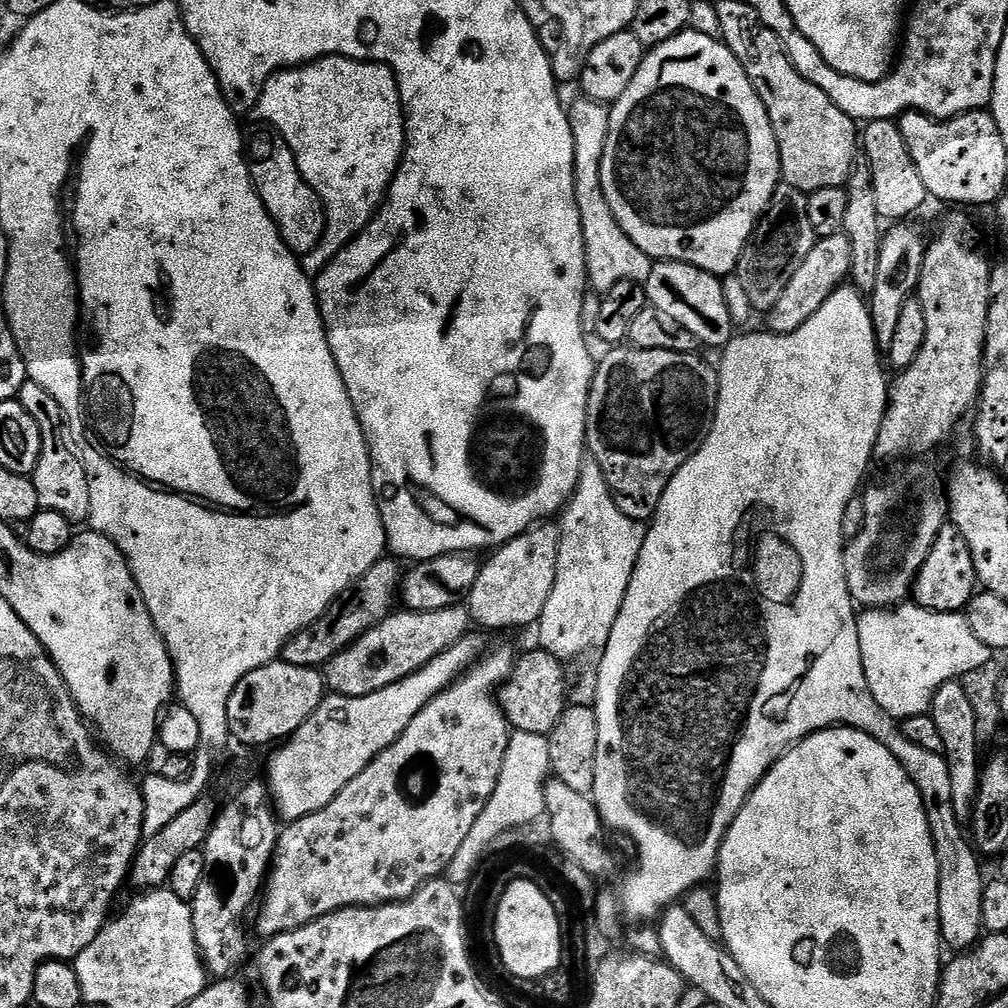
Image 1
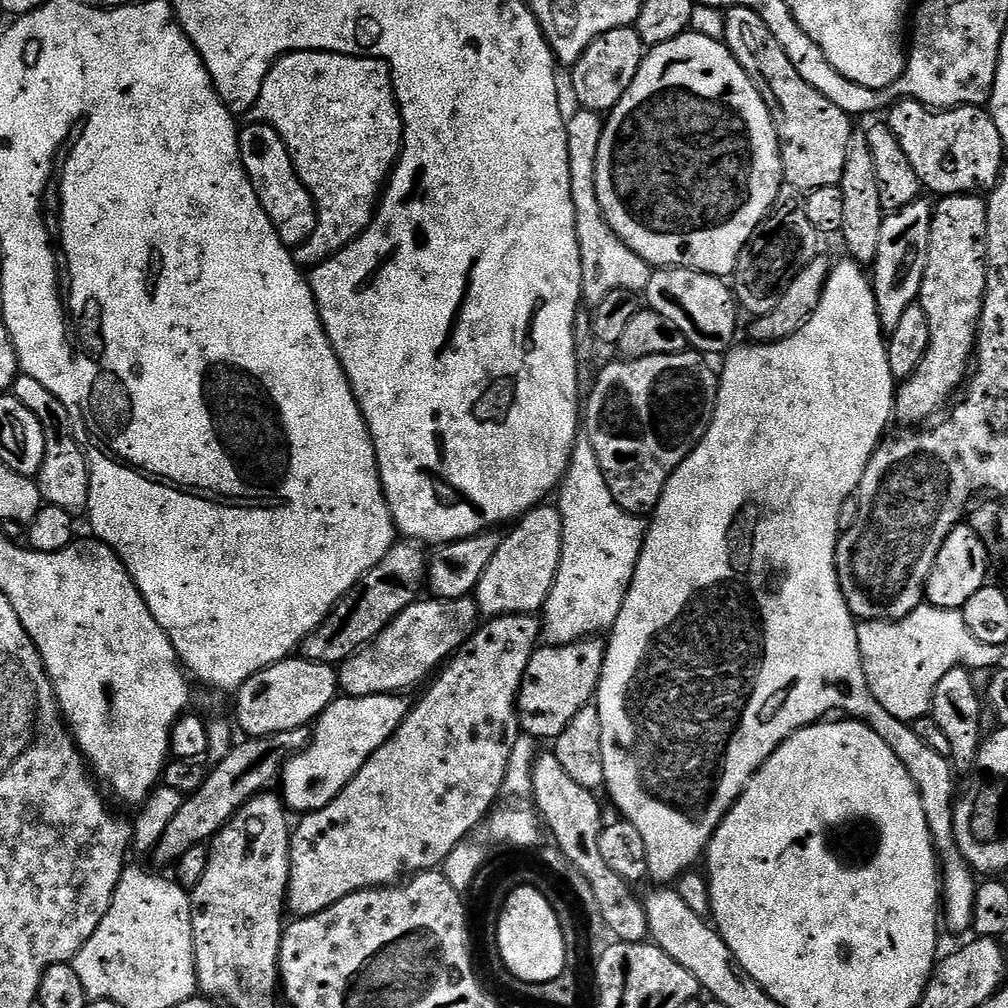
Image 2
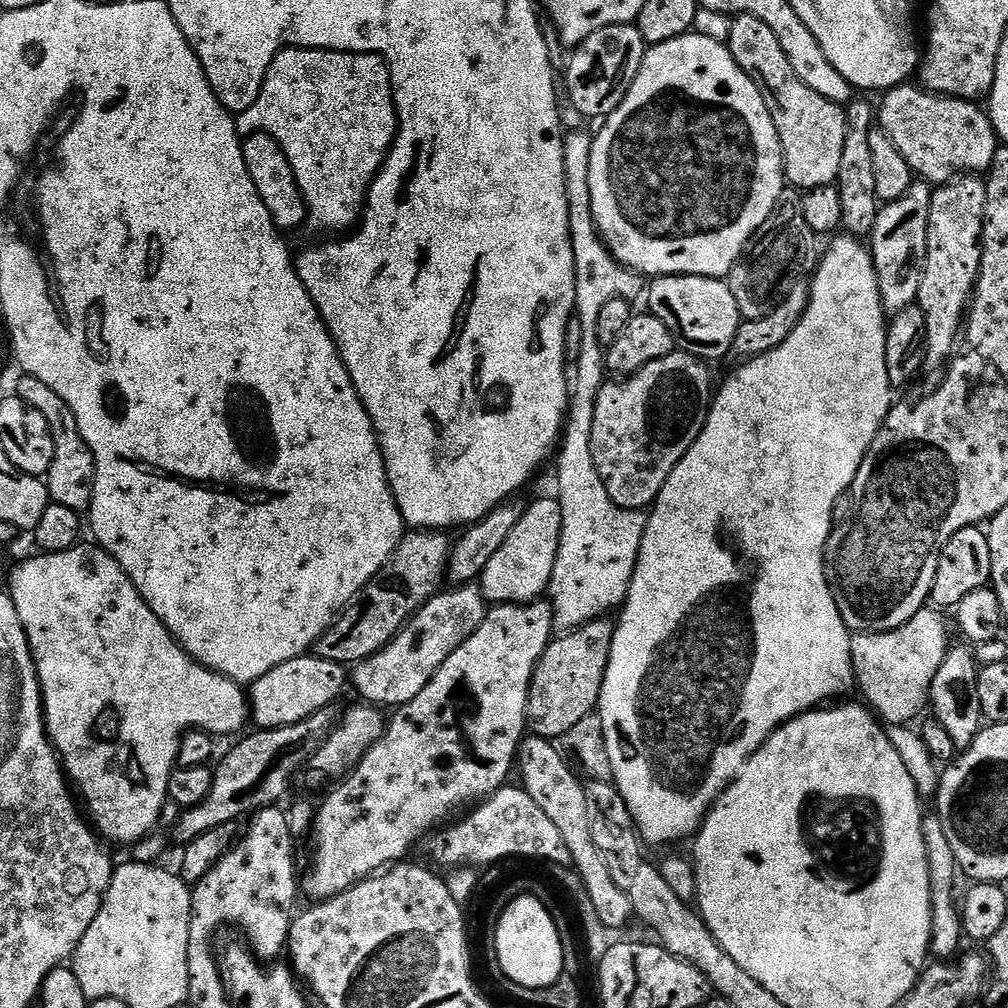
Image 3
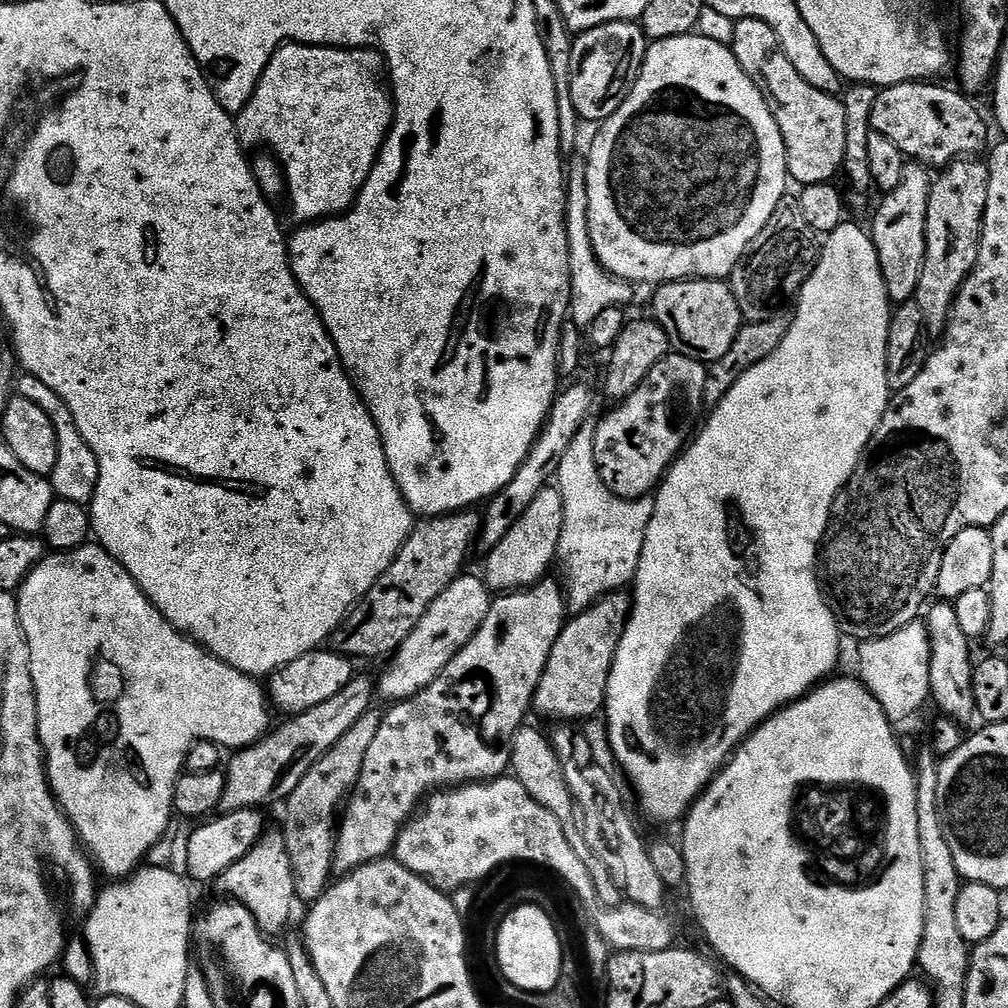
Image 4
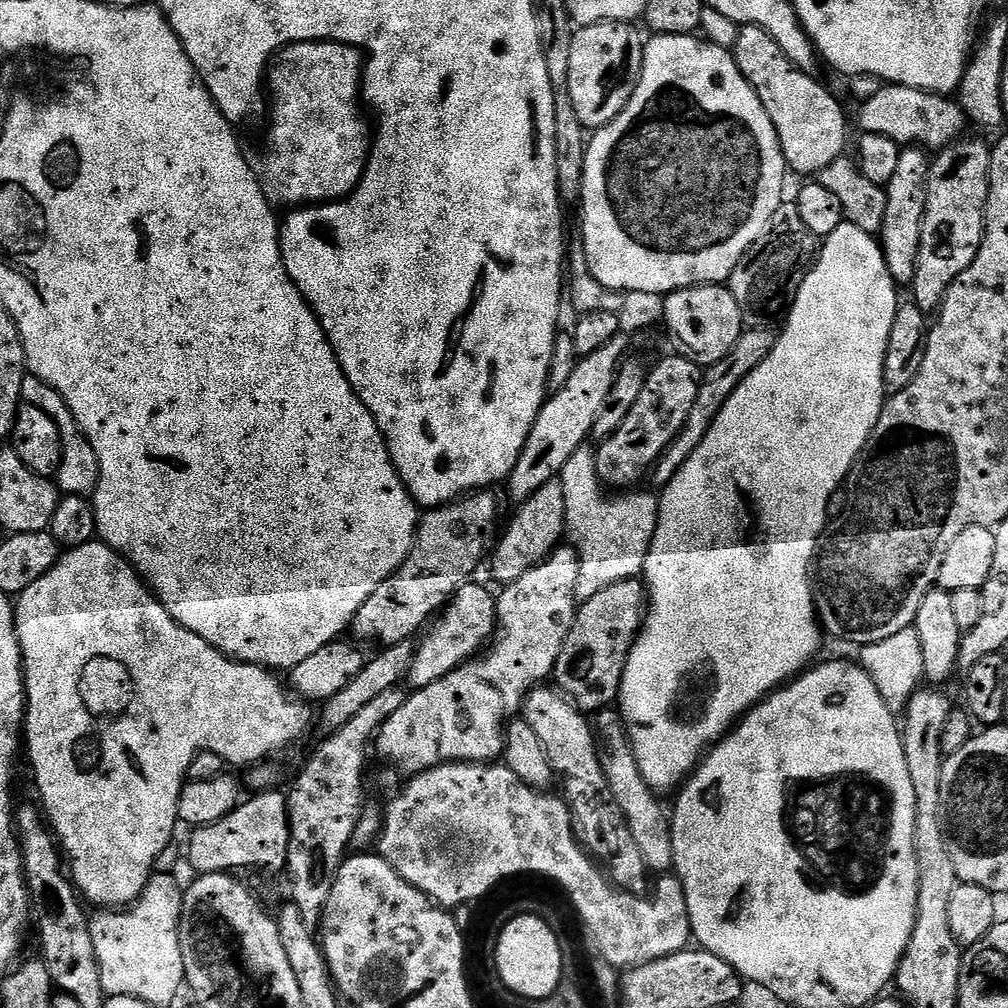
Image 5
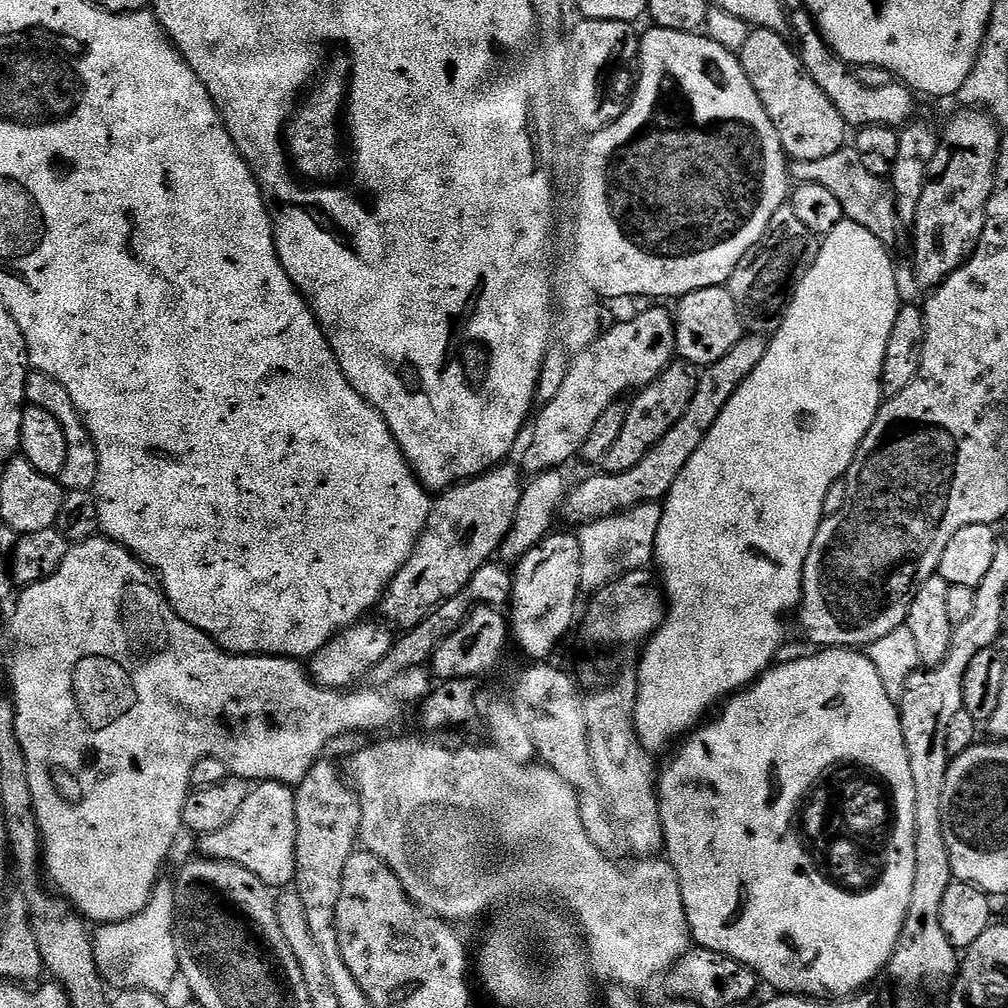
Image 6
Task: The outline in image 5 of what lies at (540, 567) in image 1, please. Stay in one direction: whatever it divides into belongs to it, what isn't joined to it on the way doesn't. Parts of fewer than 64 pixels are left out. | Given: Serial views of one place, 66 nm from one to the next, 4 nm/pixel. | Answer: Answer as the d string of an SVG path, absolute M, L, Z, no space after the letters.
M559 479L546 482L542 490L534 490L525 504L519 505L515 509L516 513L512 516L512 521L508 524L508 529L503 529L502 535L495 541L494 547L490 552L490 564L492 560L492 576L497 580L500 586L514 582L526 574L534 566L538 566L546 559L549 552L554 549L565 539L564 523L566 522L566 494L563 486L560 485Z

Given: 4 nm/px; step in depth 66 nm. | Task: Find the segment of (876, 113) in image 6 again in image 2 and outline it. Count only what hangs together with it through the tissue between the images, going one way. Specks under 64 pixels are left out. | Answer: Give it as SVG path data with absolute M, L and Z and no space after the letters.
M901 98L891 105L888 114L886 122L890 130L894 130L894 138L898 138L906 158L910 158L910 166L914 166L914 174L918 174L921 185L927 191L929 188L930 191L936 192L937 197L963 196L980 194L995 186L1000 167L1006 162L1004 156L1006 142L1002 134L998 134L998 126L987 107L967 104L961 108L933 110L917 100Z

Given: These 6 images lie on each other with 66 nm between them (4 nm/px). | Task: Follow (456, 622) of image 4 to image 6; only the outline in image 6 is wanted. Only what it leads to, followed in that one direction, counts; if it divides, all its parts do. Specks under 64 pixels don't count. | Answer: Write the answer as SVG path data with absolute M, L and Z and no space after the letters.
M477 606L469 612L462 626L450 634L432 655L430 671L437 681L471 680L476 676L488 676L500 664L504 651L510 648L510 624L505 613L498 608Z

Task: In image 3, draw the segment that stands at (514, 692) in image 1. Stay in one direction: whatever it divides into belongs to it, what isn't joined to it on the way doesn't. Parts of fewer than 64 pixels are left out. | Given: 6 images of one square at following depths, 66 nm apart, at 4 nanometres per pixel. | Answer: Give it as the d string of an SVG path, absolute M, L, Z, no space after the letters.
M601 618L592 620L589 624L583 624L572 632L557 635L552 643L548 645L548 649L541 654L539 662L536 663L536 669L532 675L530 690L528 691L528 718L526 724L535 735L547 738L563 738L582 718L586 718L587 715L597 711L600 695L602 694L602 682L606 674L606 666L610 658L615 633L615 623L611 619Z

